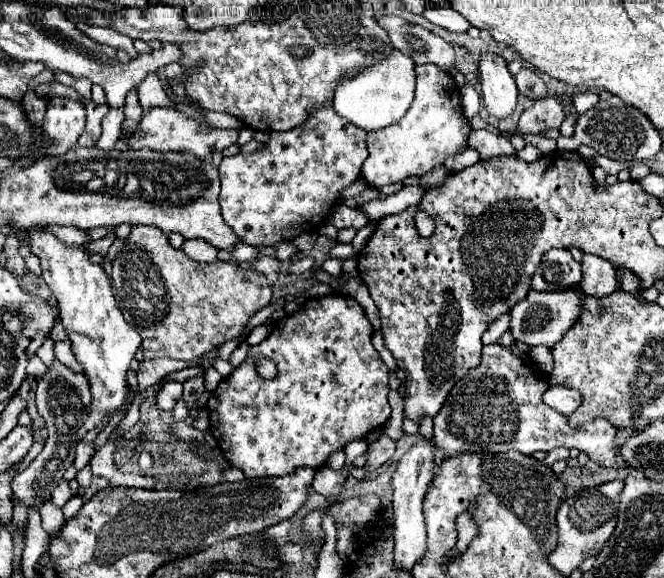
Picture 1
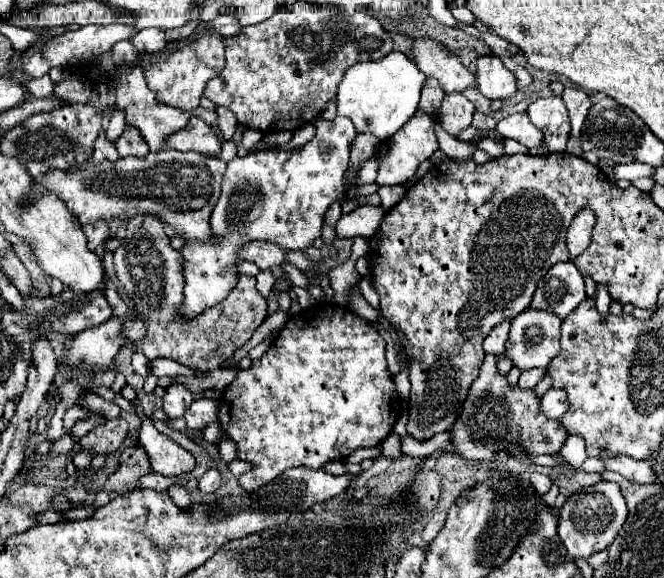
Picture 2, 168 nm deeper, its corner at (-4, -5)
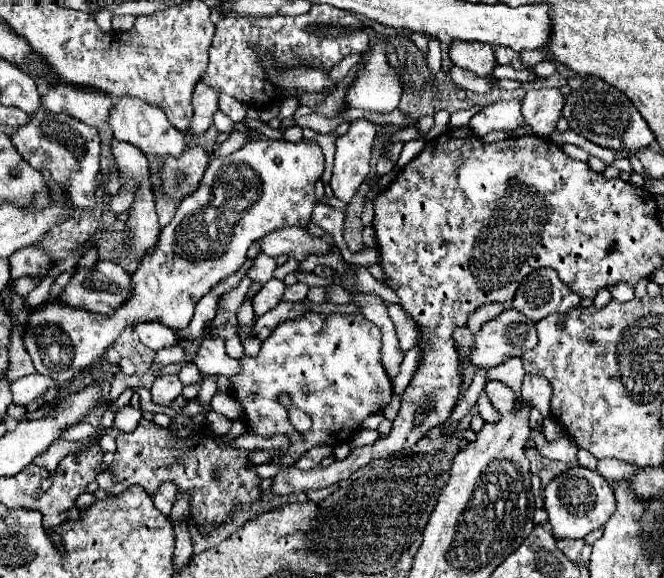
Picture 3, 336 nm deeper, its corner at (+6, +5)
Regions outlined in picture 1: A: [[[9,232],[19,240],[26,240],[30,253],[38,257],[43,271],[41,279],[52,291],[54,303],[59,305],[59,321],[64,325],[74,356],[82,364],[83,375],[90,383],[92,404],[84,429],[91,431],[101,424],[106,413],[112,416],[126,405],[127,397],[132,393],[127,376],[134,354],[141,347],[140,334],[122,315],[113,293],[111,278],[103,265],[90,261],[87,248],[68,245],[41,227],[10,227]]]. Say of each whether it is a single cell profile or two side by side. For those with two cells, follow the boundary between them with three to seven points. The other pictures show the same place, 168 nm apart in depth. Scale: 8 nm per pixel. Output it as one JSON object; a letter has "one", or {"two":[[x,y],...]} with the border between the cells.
{"A":"one"}

